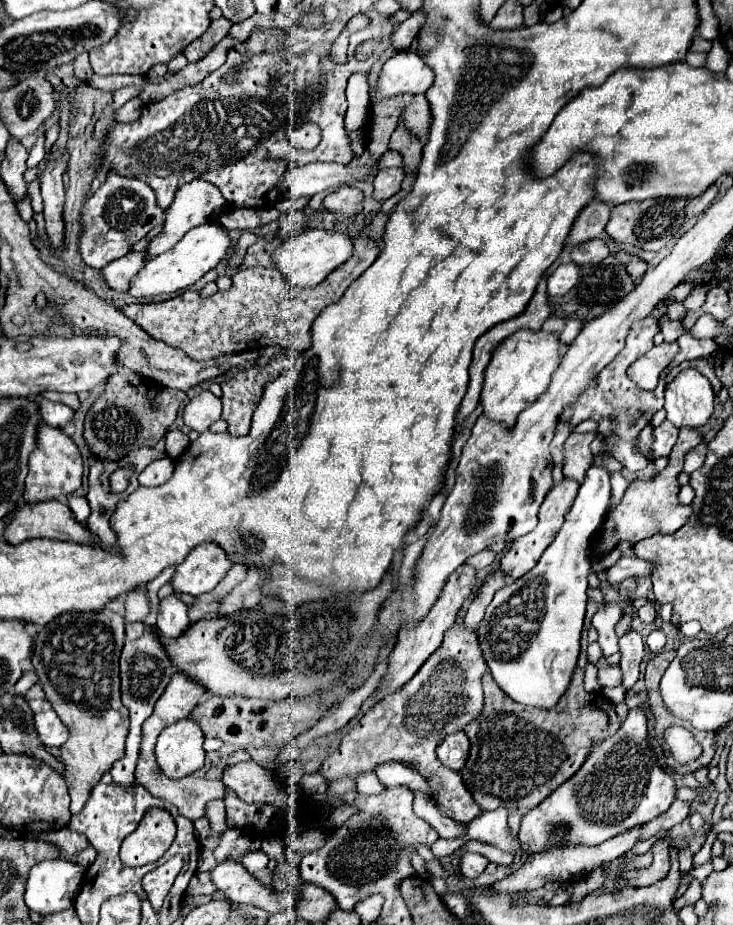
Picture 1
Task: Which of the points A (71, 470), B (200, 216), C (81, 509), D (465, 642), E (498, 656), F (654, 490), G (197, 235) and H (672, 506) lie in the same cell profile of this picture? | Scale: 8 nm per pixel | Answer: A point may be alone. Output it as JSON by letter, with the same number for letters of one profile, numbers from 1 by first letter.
{"A":1,"B":2,"C":3,"D":4,"E":5,"F":6,"G":7,"H":6}

